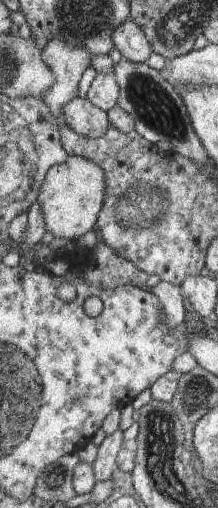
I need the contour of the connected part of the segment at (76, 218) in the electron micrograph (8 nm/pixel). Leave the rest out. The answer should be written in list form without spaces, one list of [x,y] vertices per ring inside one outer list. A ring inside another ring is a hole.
[[[68,156],[65,163],[53,166],[44,186],[39,191],[39,202],[45,212],[48,231],[57,237],[77,240],[87,231],[101,230],[101,210],[104,209],[104,199],[108,179],[104,167],[93,160],[81,156]]]

